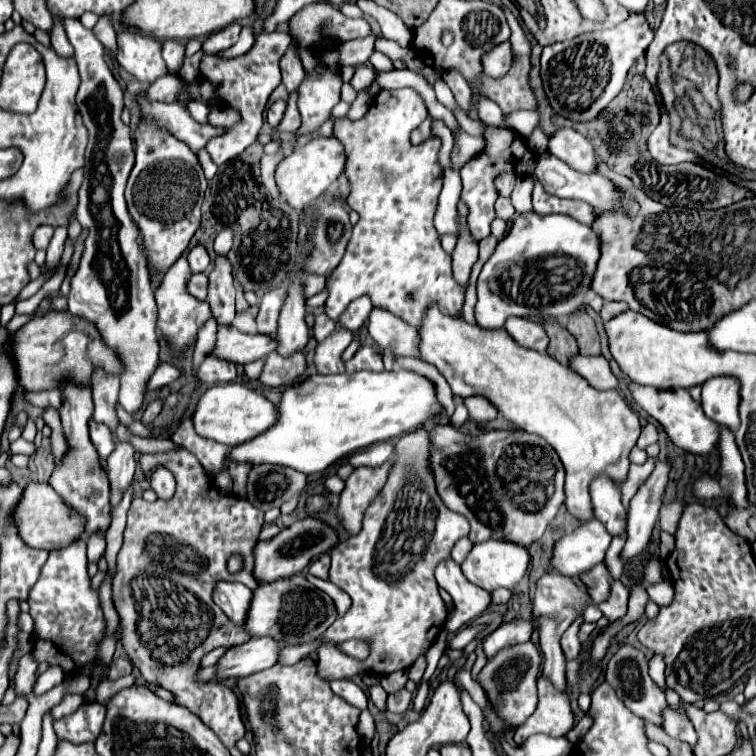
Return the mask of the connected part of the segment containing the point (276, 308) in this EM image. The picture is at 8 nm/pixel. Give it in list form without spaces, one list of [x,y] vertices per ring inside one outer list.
[[[282,283],[278,289],[268,291],[262,297],[260,311],[258,311],[258,317],[256,317],[260,333],[276,333],[278,315],[280,315],[280,307],[284,303],[284,297],[286,297],[286,283]]]

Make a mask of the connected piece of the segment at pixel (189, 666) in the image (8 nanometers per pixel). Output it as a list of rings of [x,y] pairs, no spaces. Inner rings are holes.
[[[186,449],[162,453],[162,465],[174,473],[178,479],[178,487],[172,499],[158,499],[154,503],[148,503],[144,499],[134,499],[132,507],[128,511],[128,523],[124,531],[124,545],[118,553],[116,561],[116,575],[112,581],[112,597],[116,611],[120,615],[122,623],[122,643],[124,649],[132,661],[132,665],[140,671],[142,679],[148,685],[158,685],[168,689],[174,695],[176,705],[184,705],[188,711],[198,715],[202,721],[208,723],[208,727],[214,729],[214,733],[220,737],[220,741],[232,749],[238,739],[246,735],[246,727],[240,713],[240,701],[236,693],[226,687],[220,681],[200,681],[198,671],[202,669],[200,661],[206,653],[210,653],[216,647],[232,647],[246,641],[246,633],[242,629],[236,629],[228,617],[220,611],[220,607],[214,605],[212,593],[218,581],[242,581],[242,579],[254,579],[254,543],[258,539],[258,533],[264,523],[264,511],[256,509],[252,503],[236,497],[236,495],[224,495],[216,487],[212,487],[212,481],[204,475],[204,467],[196,461],[192,453]],[[232,553],[240,553],[244,557],[244,569],[236,575],[230,575],[226,569],[226,561]],[[228,637],[236,639],[234,643],[228,641]]]

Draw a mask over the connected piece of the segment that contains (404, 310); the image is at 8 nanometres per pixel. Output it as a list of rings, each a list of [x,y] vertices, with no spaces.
[[[404,87],[404,89],[382,89],[370,103],[370,109],[368,109],[368,121],[352,121],[348,117],[342,117],[342,119],[334,119],[334,135],[344,145],[346,162],[343,173],[348,177],[348,183],[350,183],[350,195],[348,195],[348,207],[354,209],[358,215],[360,215],[360,221],[354,225],[354,233],[352,233],[352,239],[348,243],[348,249],[346,249],[346,255],[344,259],[340,261],[340,265],[326,275],[326,287],[328,287],[328,299],[326,299],[326,305],[324,305],[324,313],[330,317],[330,319],[338,319],[340,313],[344,313],[344,309],[358,297],[370,293],[372,297],[372,303],[374,307],[384,307],[384,309],[390,309],[394,315],[398,315],[400,319],[404,319],[408,325],[414,325],[418,327],[420,325],[420,319],[424,317],[424,311],[430,303],[438,303],[442,313],[448,313],[448,315],[456,315],[462,311],[464,307],[464,295],[466,295],[466,287],[460,285],[454,275],[452,275],[452,257],[440,247],[440,239],[438,239],[438,231],[434,229],[434,215],[436,215],[436,207],[438,207],[438,195],[440,195],[440,187],[442,187],[443,171],[438,167],[436,163],[436,155],[438,155],[438,149],[440,149],[440,141],[426,141],[422,145],[413,145],[410,141],[410,135],[424,119],[428,117],[428,110],[424,105],[424,99],[420,97],[418,91],[410,89],[410,87]]]

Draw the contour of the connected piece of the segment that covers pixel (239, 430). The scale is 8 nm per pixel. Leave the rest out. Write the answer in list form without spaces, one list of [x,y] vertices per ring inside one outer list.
[[[220,383],[210,387],[196,403],[196,409],[192,413],[196,433],[218,441],[226,445],[242,445],[244,441],[250,441],[252,437],[258,437],[260,433],[268,431],[278,421],[278,405],[268,401],[258,391],[242,385],[242,383]]]

